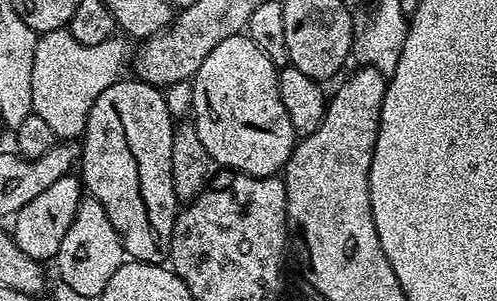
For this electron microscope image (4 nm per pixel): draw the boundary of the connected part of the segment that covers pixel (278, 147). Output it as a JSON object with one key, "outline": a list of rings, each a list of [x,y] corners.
{"outline":[[[240,34],[225,38],[201,62],[195,71],[191,88],[191,112],[197,130],[197,138],[209,150],[216,165],[227,170],[243,172],[247,176],[273,176],[286,165],[291,152],[297,143],[293,126],[289,122],[289,114],[285,114],[285,106],[281,106],[279,93],[279,74],[273,62],[252,42],[250,36]]]}

